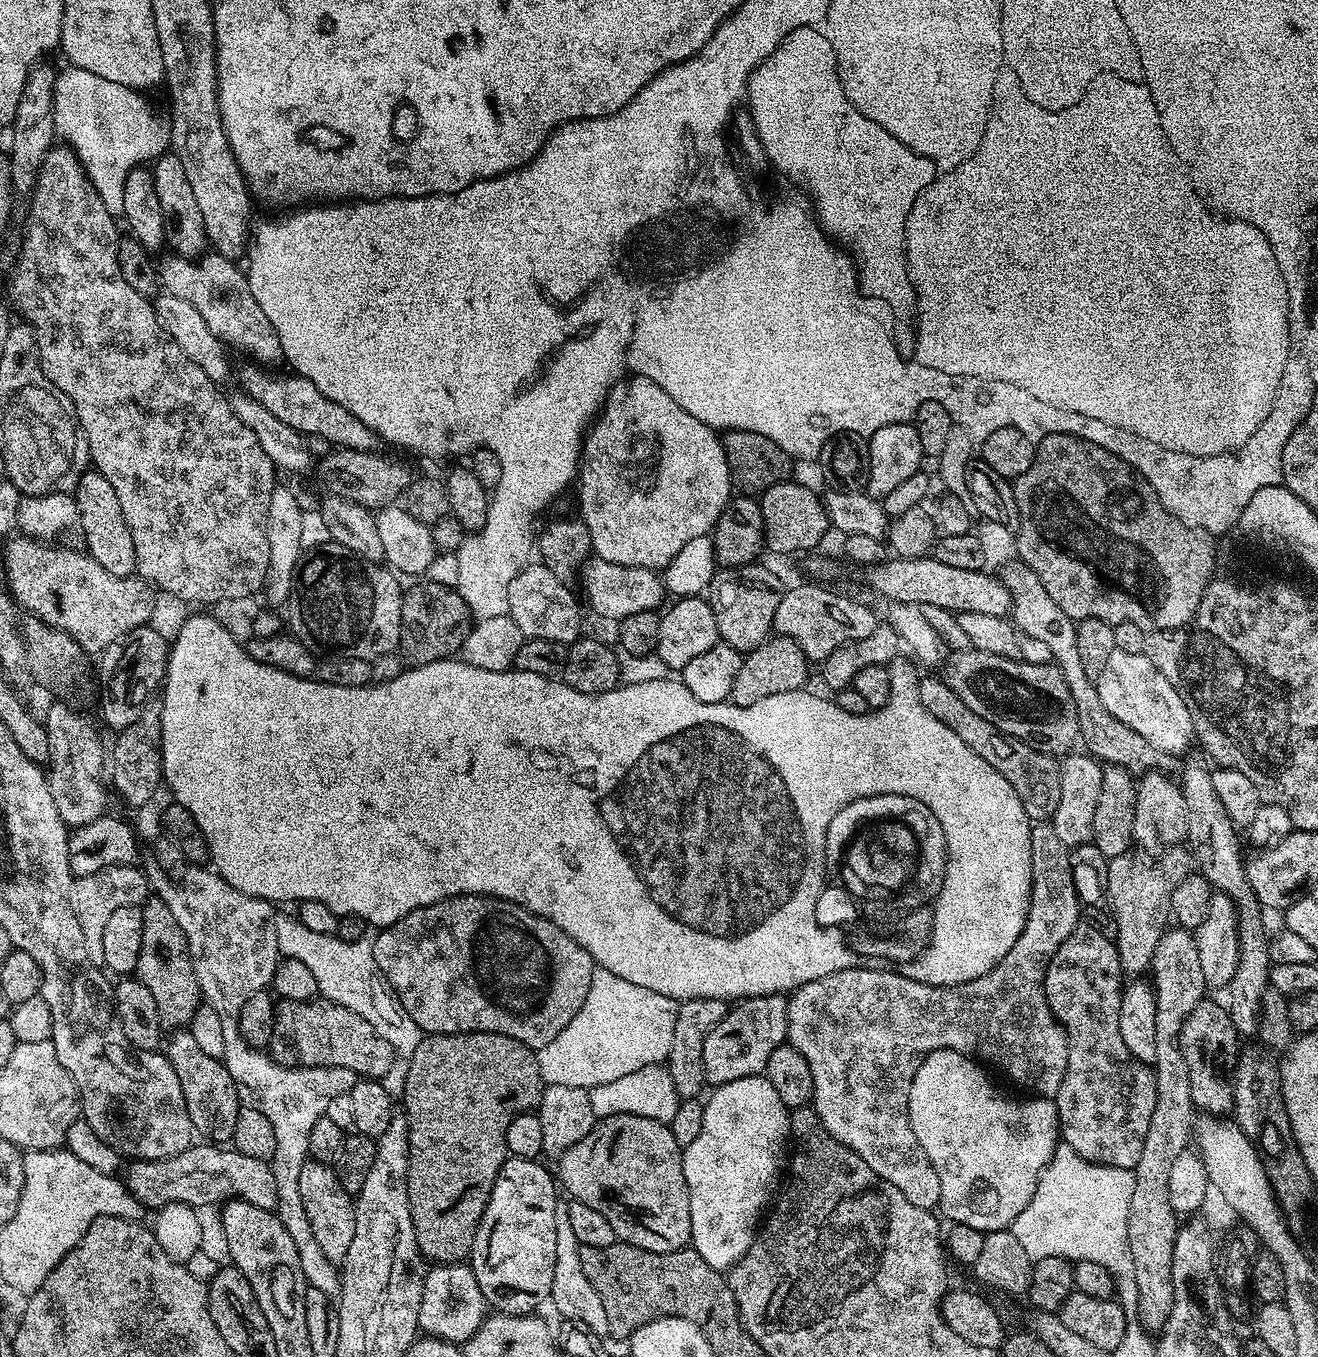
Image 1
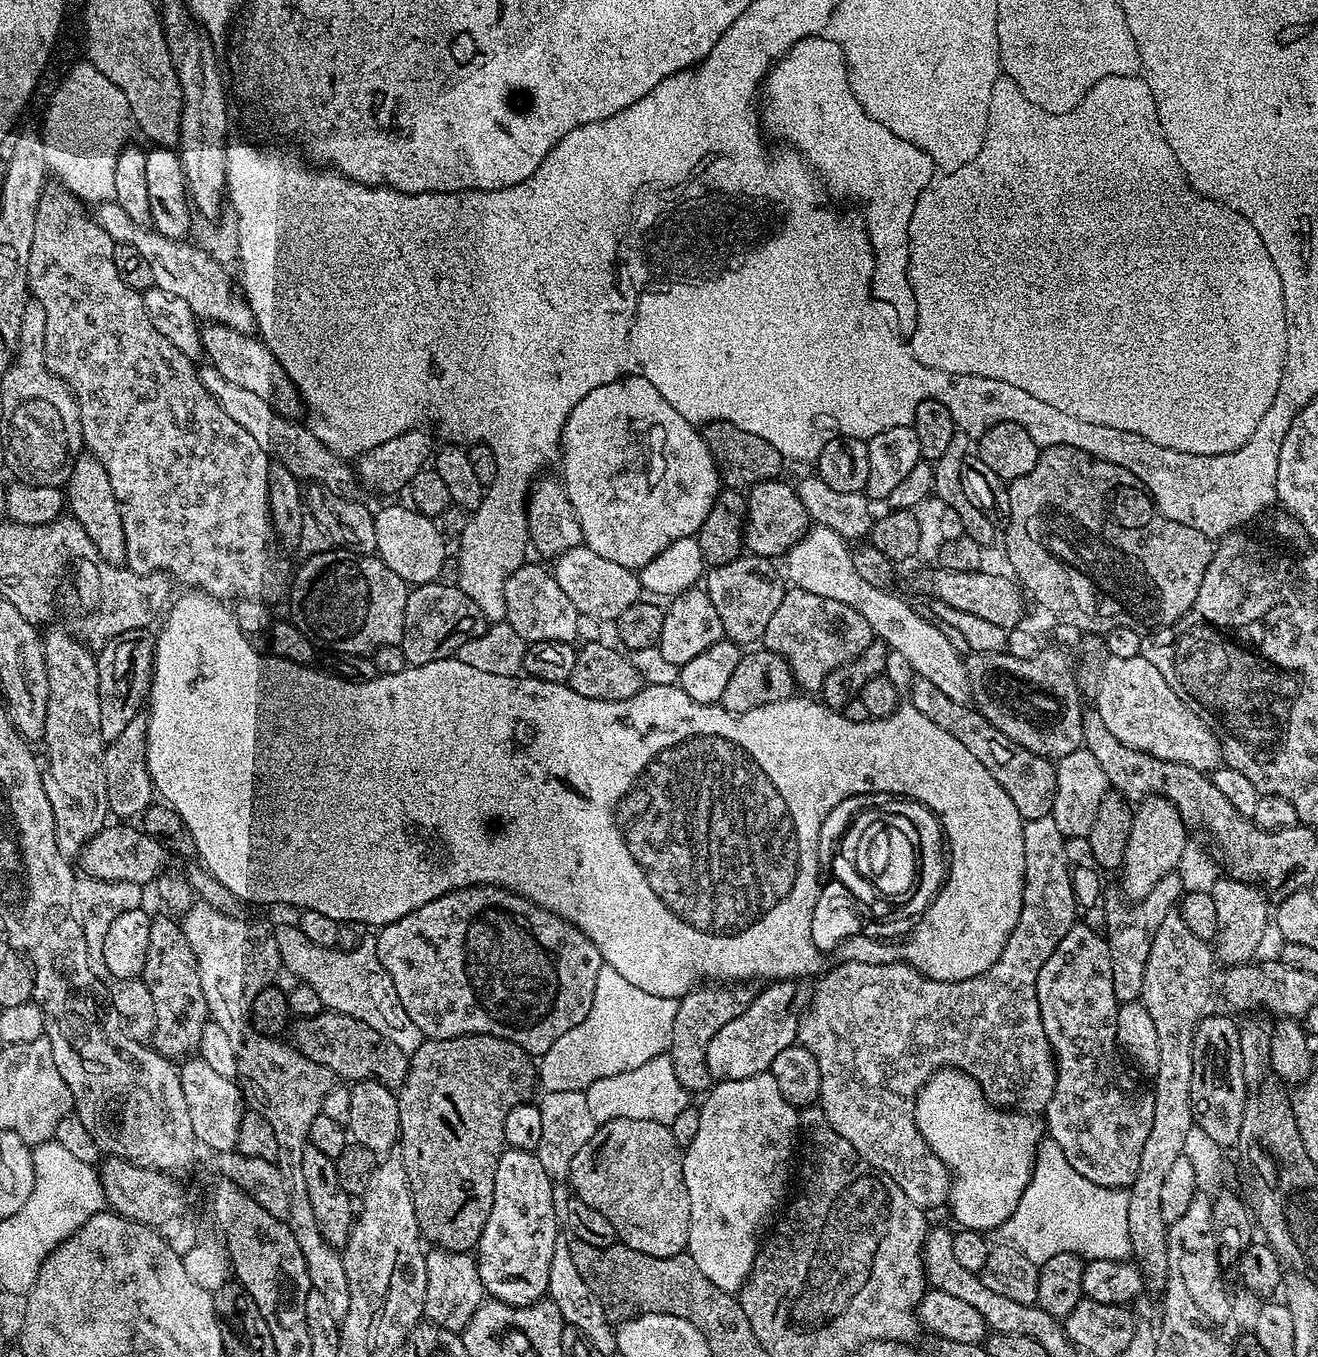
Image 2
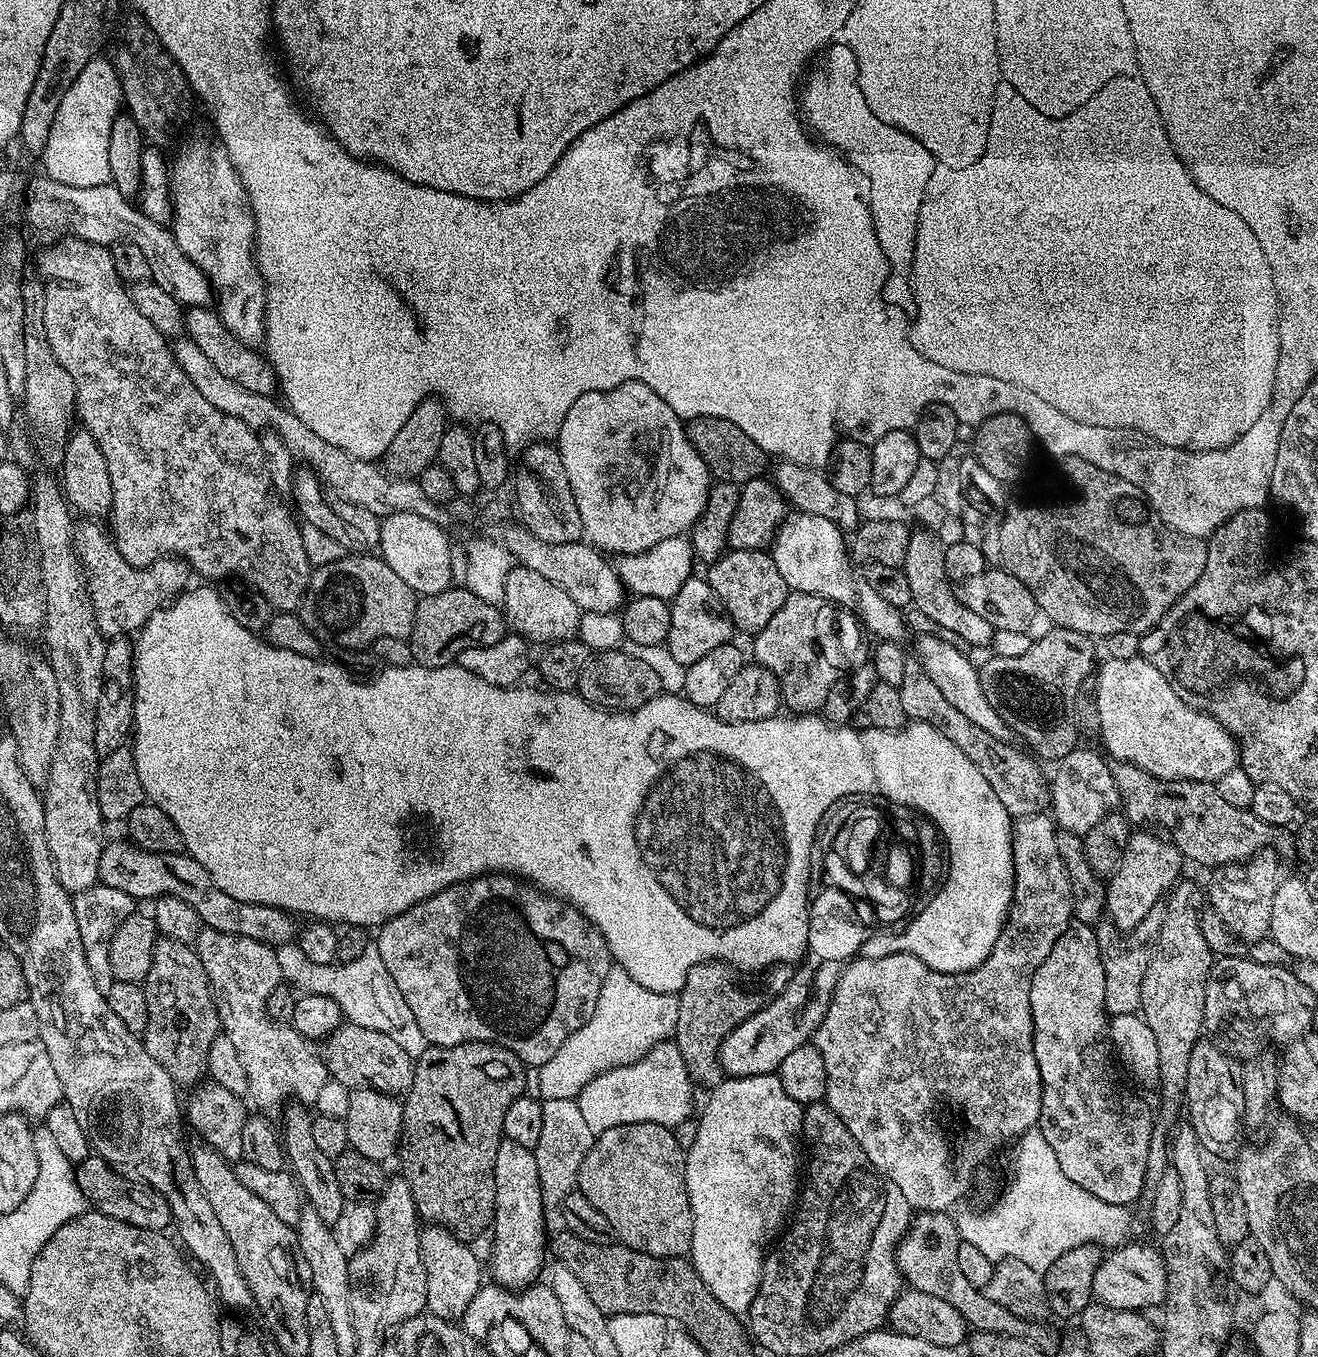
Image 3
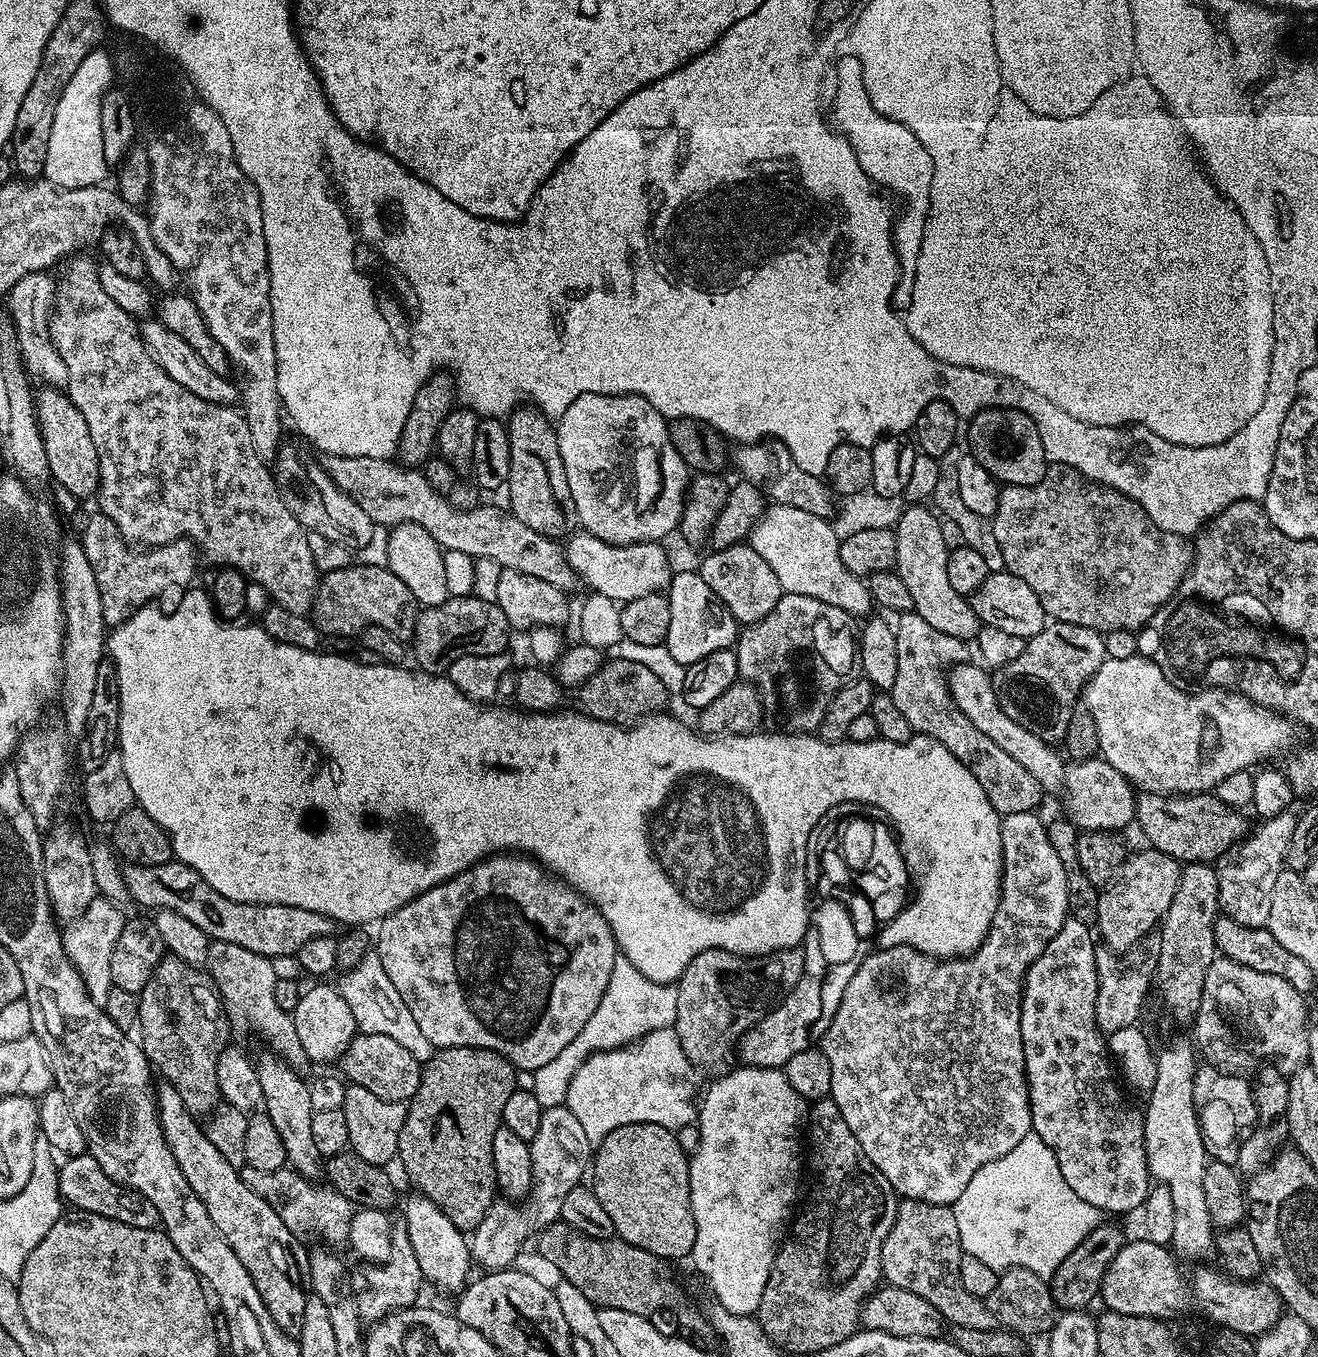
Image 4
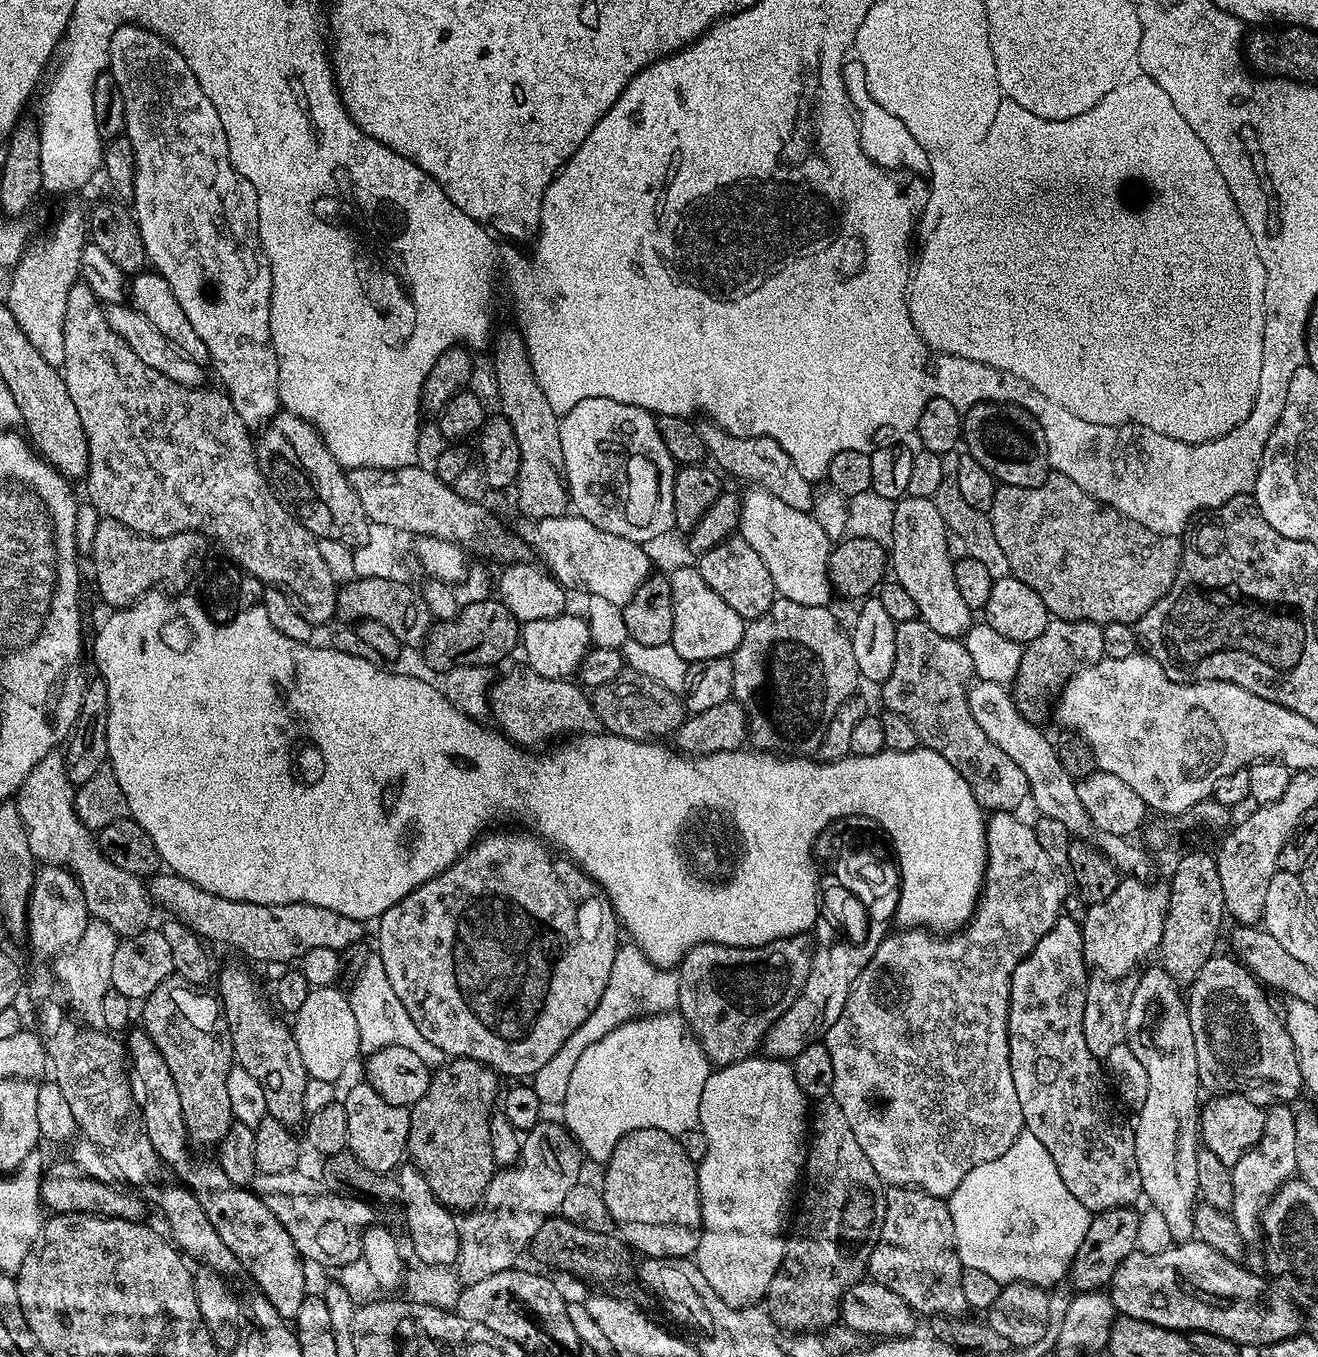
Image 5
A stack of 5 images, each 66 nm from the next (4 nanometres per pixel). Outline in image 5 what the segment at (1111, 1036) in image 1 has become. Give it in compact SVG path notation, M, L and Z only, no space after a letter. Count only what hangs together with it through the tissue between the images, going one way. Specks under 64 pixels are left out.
M1062 914L1014 970L1010 982L1008 1045L1014 1090L1022 1106L1026 1131L1050 1150L1058 1174L1062 1174L1062 1182L1066 1182L1066 1190L1095 1214L1107 1208L1135 1205L1135 1200L1142 1196L1142 1174L1138 1174L1138 1158L1134 1158L1133 1125L1120 1117L1105 1065L1090 1054L1086 1034L1082 1034L1082 1010L1086 1006L1089 983L1090 969L1084 961L1084 929L1071 915Z

